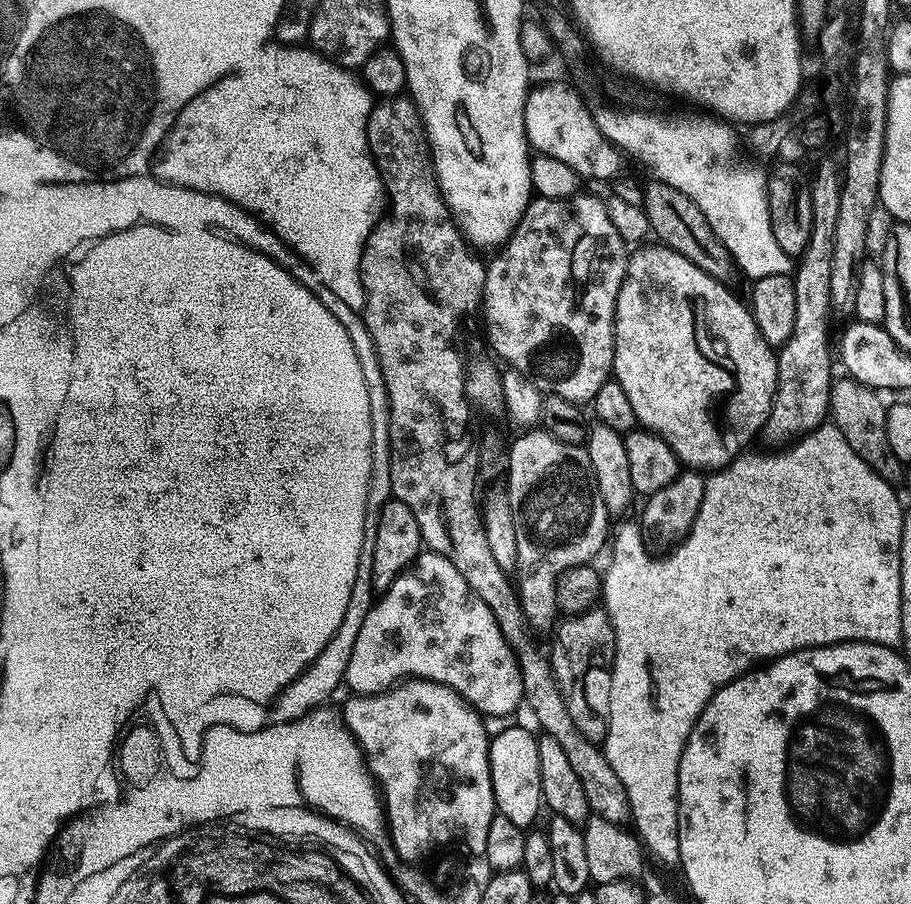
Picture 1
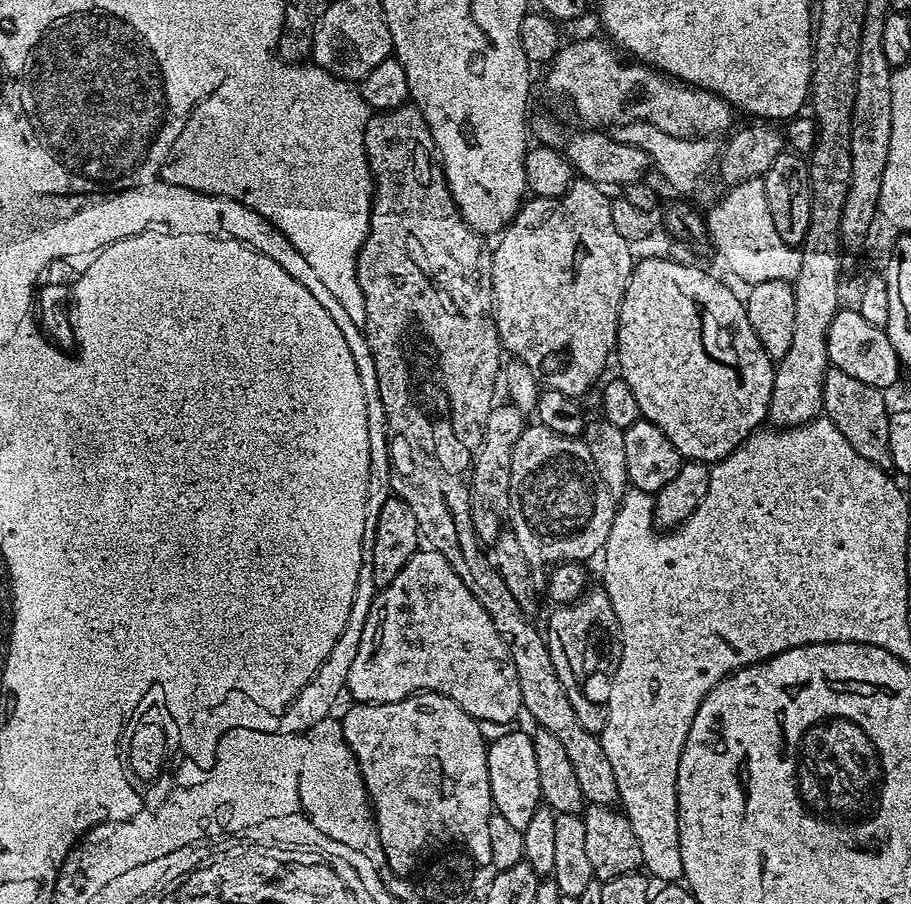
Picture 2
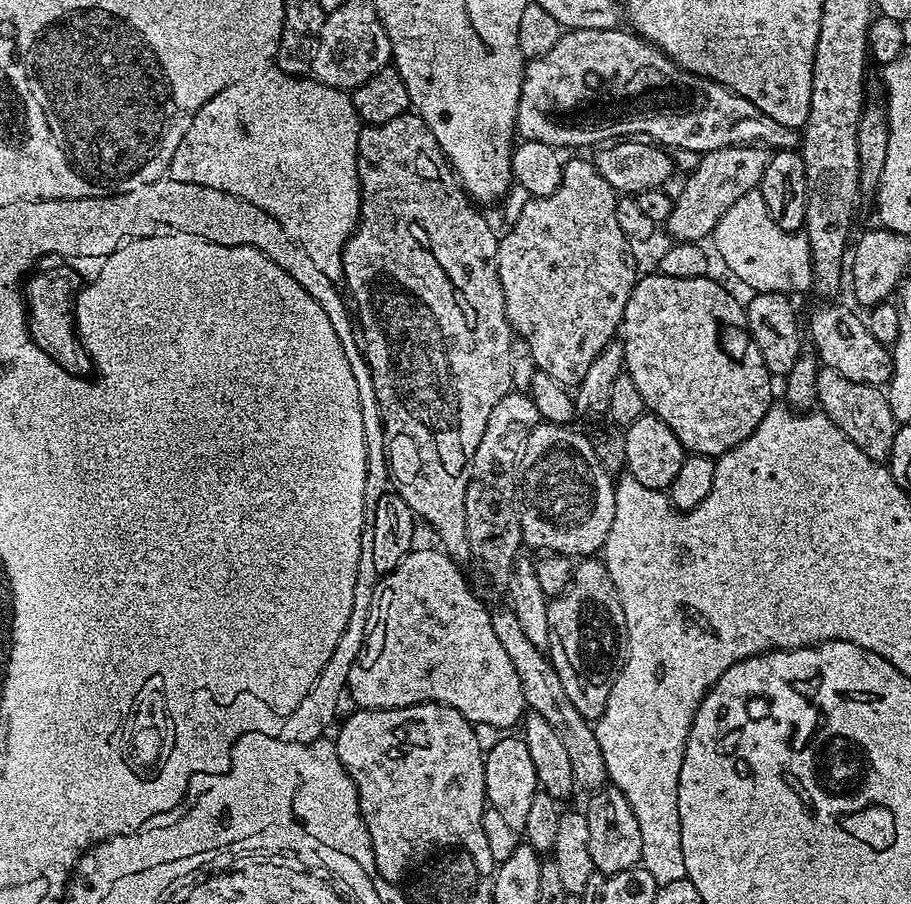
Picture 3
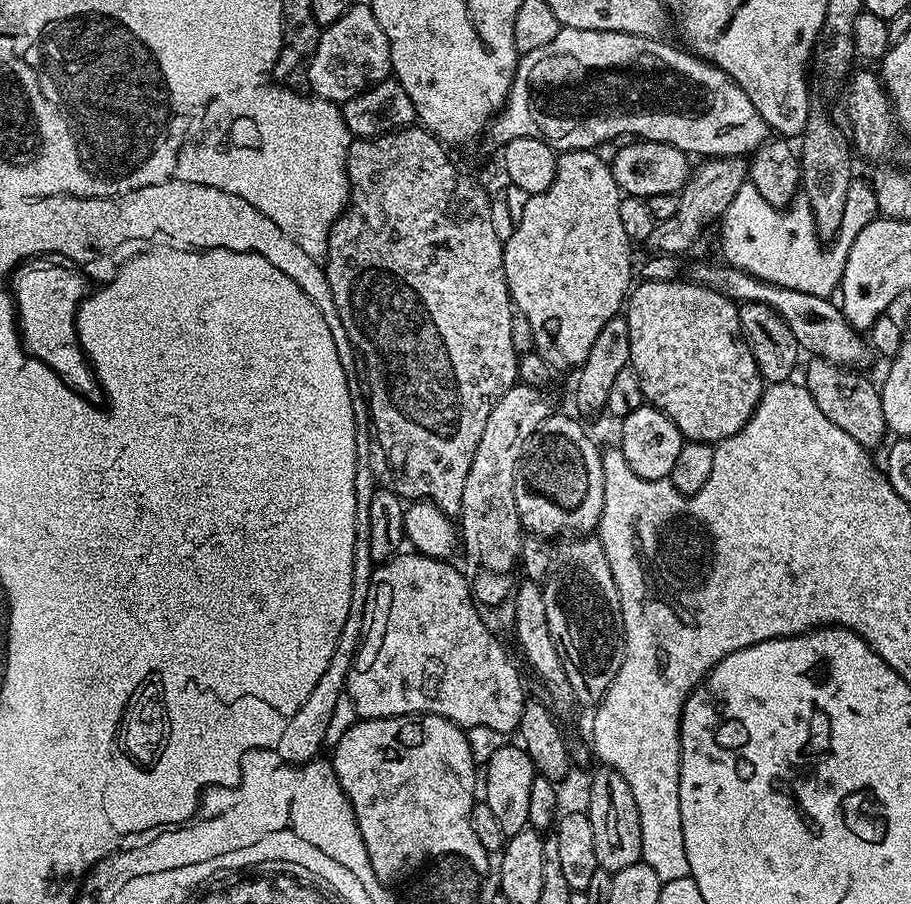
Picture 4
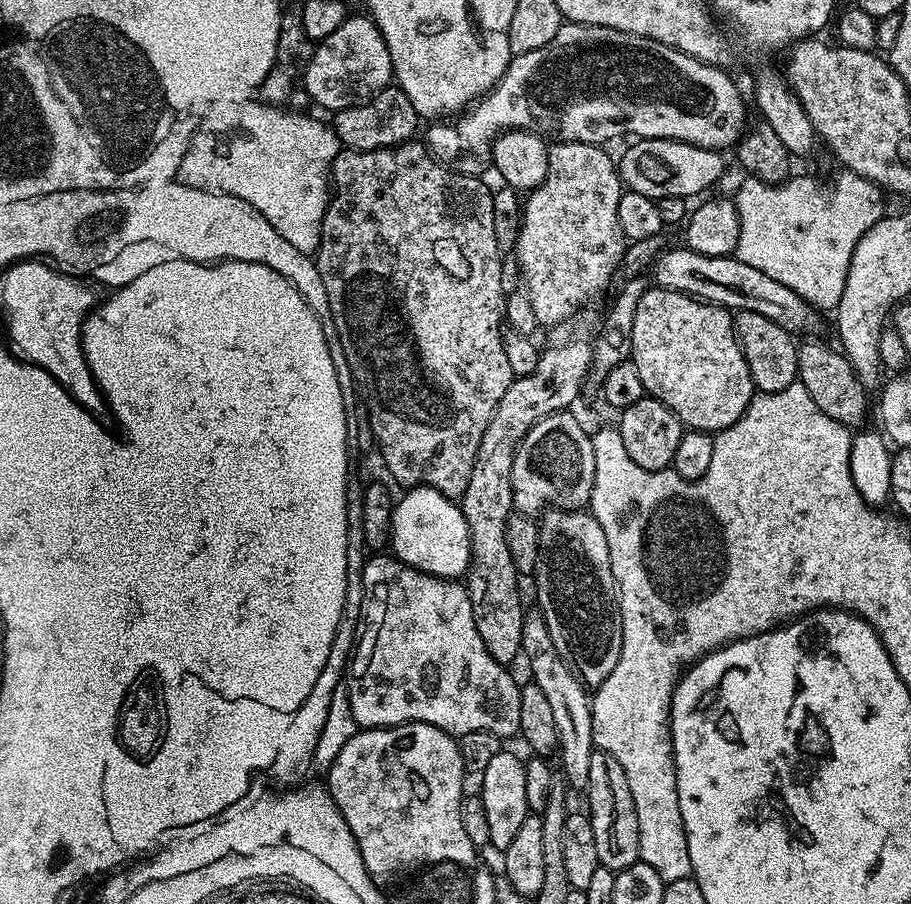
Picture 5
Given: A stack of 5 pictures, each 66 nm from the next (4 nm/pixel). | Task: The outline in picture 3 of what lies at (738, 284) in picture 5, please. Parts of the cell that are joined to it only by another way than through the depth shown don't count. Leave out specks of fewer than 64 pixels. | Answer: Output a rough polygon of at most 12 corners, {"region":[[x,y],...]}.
{"region":[[848,308],[806,320],[819,363],[850,382],[887,385],[889,345]]}

